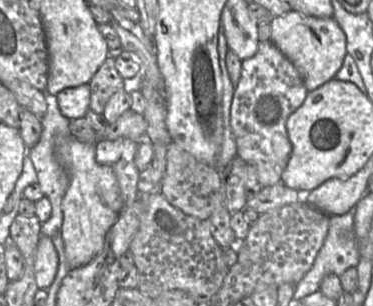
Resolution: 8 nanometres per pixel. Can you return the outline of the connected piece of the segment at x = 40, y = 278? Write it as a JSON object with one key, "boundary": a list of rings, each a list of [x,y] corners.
{"boundary":[[[41,235],[34,260],[35,280],[39,289],[50,287],[56,276],[58,265],[58,253],[52,239]]]}

